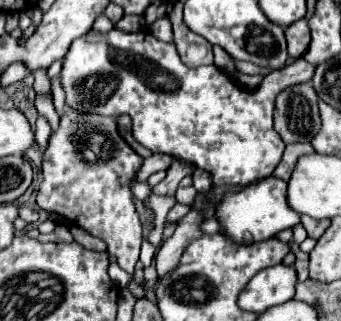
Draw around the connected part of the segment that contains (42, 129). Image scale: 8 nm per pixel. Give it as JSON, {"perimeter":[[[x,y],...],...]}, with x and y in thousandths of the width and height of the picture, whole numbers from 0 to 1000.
{"perimeter":[[[111,361],[111,374],[106,374],[106,442],[111,442],[111,455],[129,467],[135,461],[135,449],[141,449],[141,430],[147,430],[147,386],[141,386],[141,374],[129,368],[129,361]]]}

